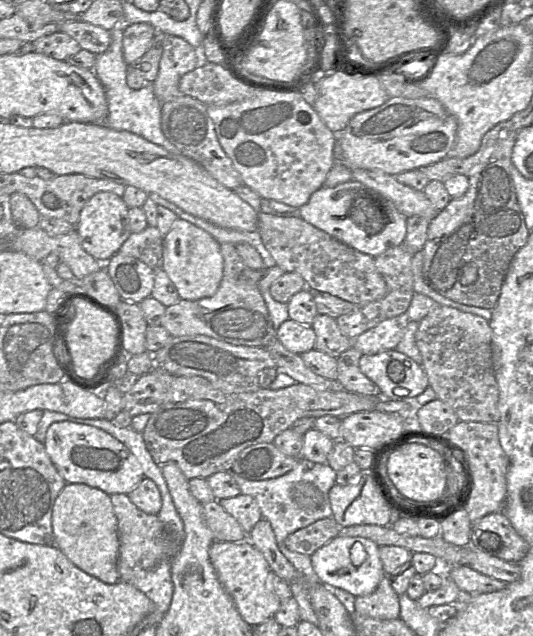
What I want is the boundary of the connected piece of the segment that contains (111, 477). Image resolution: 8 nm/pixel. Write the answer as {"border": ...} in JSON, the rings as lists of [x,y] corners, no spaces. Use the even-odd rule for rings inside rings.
{"border":[[[69,421],[52,423],[44,447],[66,483],[81,483],[98,488],[108,495],[128,494],[144,478],[137,458],[109,433],[86,424]]]}

